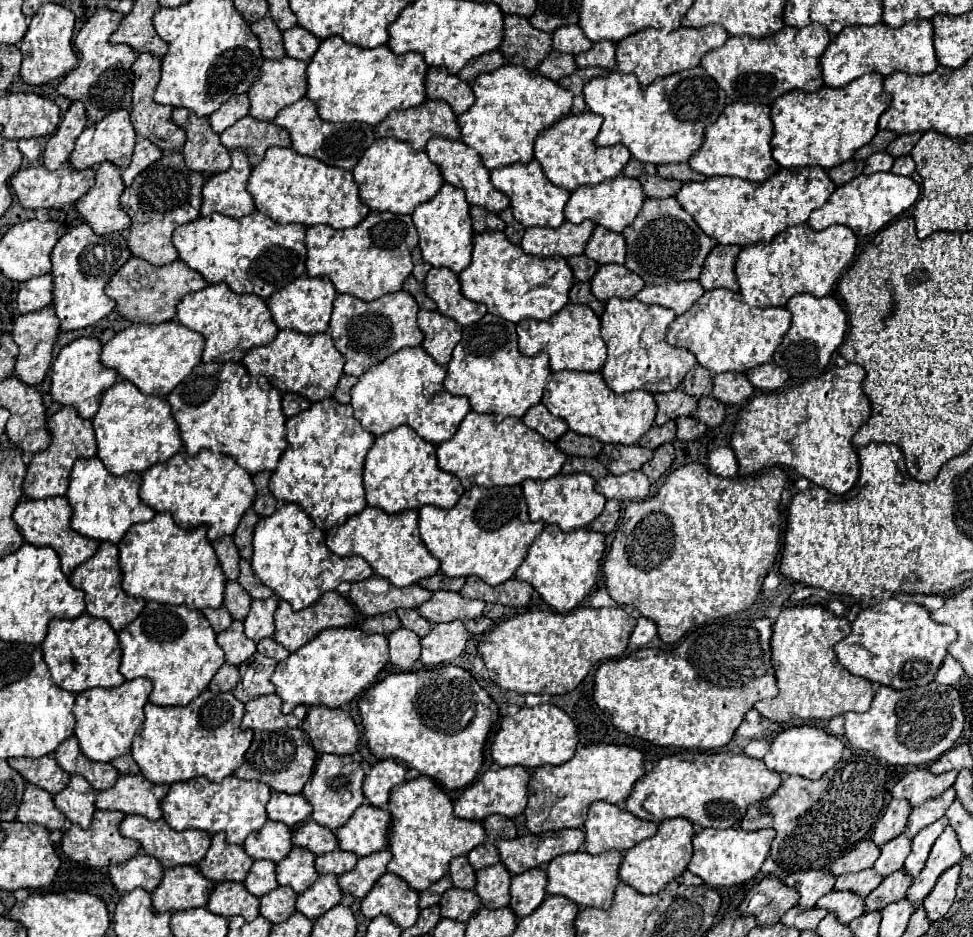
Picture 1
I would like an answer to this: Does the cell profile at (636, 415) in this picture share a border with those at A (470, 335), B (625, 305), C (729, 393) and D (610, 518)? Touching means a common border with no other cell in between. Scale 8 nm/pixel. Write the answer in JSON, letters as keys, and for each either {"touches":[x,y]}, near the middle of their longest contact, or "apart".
{"A":{"touches":[545,386]},"B":{"touches":[624,392]},"C":"apart","D":"apart"}

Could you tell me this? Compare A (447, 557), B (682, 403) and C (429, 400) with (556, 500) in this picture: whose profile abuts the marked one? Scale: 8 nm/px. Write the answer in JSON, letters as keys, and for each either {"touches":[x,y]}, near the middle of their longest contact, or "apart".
{"A":{"touches":[527,507]},"B":"apart","C":"apart"}

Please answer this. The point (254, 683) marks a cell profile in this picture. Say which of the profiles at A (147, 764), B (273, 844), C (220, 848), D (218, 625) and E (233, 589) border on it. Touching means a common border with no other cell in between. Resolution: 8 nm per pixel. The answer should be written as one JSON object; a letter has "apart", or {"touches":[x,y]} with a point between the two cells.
{"A":{"touches":[237,698]},"B":"apart","C":"apart","D":"apart","E":"apart"}

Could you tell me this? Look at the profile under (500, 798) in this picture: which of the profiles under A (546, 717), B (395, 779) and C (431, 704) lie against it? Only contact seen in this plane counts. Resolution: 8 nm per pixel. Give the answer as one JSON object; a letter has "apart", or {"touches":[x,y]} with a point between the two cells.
{"A":{"touches":[514,765]},"B":"apart","C":{"touches":[471,783]}}

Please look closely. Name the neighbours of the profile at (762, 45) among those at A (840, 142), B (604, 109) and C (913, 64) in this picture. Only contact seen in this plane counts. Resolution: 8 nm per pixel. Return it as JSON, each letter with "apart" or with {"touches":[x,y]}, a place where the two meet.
{"A":{"touches":[794,90]},"B":{"touches":[715,82]},"C":{"touches":[820,62]}}

